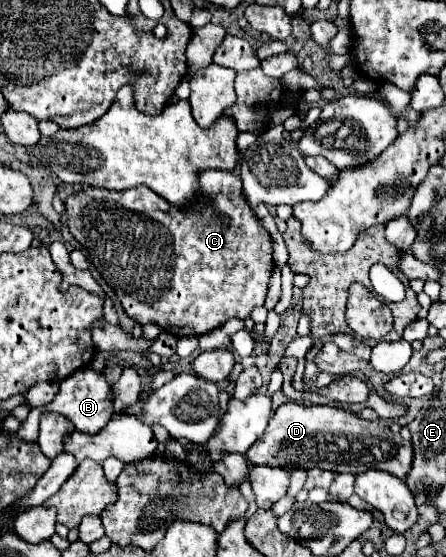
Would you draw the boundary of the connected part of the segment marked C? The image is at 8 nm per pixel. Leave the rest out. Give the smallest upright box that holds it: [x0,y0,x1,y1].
[66,168,274,336]

